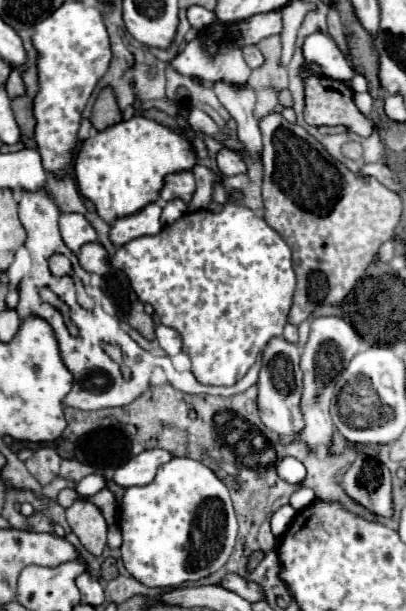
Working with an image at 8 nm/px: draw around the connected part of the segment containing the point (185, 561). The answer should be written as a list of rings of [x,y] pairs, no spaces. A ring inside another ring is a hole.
[[[171,458],[171,462],[159,466],[157,476],[155,476],[153,482],[145,484],[145,486],[131,486],[131,488],[127,488],[127,490],[125,490],[125,496],[123,496],[123,504],[121,504],[119,528],[121,528],[121,532],[123,532],[121,554],[123,554],[123,564],[125,564],[125,568],[127,568],[129,574],[131,574],[135,580],[139,580],[141,584],[145,584],[145,586],[157,586],[157,588],[179,586],[179,584],[183,584],[183,582],[201,580],[201,578],[205,578],[205,576],[217,572],[217,570],[227,562],[227,558],[231,556],[233,546],[235,546],[235,538],[237,538],[237,518],[235,518],[235,510],[233,510],[233,504],[231,504],[227,486],[215,476],[215,472],[213,472],[211,468],[203,466],[201,462],[197,462],[197,460],[193,460],[193,458]]]

